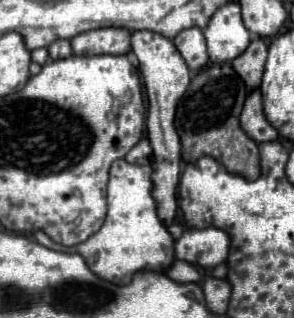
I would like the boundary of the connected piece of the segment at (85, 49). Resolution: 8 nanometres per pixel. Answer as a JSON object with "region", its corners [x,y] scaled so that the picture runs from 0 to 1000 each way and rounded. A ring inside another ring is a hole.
{"region":[[[357,85],[269,104],[241,123],[241,154],[255,173],[412,173],[439,160],[446,104],[425,91]]]}

